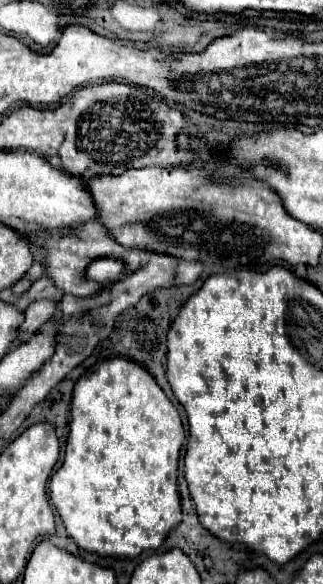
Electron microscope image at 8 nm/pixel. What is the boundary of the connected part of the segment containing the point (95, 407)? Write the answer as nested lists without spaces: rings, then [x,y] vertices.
[[[114,357],[114,359],[102,361],[86,377],[80,377],[80,381],[74,387],[70,415],[72,415],[72,421],[70,421],[70,435],[68,435],[68,443],[66,443],[64,463],[50,481],[50,499],[52,499],[54,507],[58,509],[68,535],[76,541],[76,545],[82,551],[96,553],[100,557],[138,557],[146,549],[158,549],[162,545],[162,541],[168,537],[168,533],[182,521],[180,495],[178,495],[178,457],[180,457],[180,447],[184,441],[184,427],[182,427],[180,415],[178,415],[178,409],[172,405],[172,401],[164,395],[164,391],[158,387],[154,377],[144,367],[136,365],[134,361]]]

